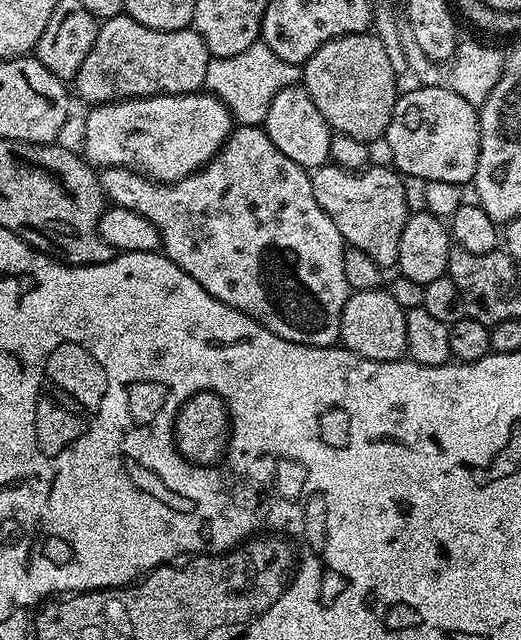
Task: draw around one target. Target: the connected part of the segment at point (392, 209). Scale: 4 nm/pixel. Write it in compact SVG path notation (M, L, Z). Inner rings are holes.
M329 163L311 170L310 176L314 187L314 199L318 199L318 207L322 207L326 215L330 215L334 227L338 227L345 242L351 248L366 251L366 255L370 255L374 263L378 263L381 269L388 271L395 266L398 259L398 243L402 239L402 227L406 227L410 214L403 190L404 177L395 168L385 165L372 163L363 169L355 170L343 169Z

